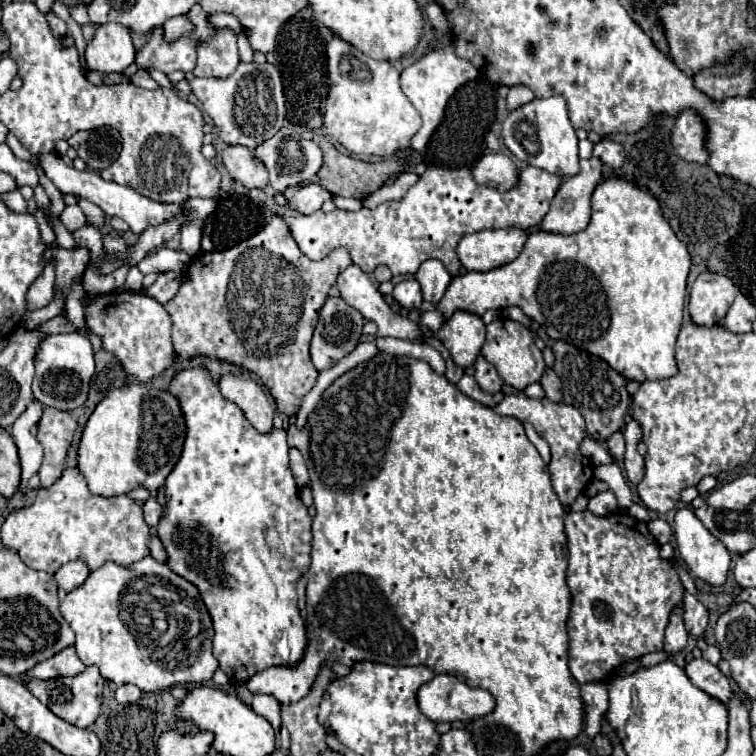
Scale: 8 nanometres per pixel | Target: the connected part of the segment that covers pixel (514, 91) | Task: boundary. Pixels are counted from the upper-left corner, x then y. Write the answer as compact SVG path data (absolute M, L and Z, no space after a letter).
M512 86L506 100L508 100L508 108L512 110L518 108L520 104L526 104L528 100L534 100L534 92L528 86Z

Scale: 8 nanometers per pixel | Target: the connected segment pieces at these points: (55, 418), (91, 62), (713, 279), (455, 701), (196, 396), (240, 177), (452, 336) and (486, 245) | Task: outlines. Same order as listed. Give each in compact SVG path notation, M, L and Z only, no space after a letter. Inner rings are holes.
M44 408L44 414L38 422L38 442L44 448L44 464L38 472L42 488L50 488L62 476L76 428L78 422L70 412Z
M102 24L96 28L96 36L84 50L88 70L96 72L124 72L134 62L134 44L130 30L122 24Z
M702 272L690 292L690 302L688 302L688 310L690 310L690 318L696 326L714 326L718 324L730 304L736 298L736 286L732 284L730 278L722 276L722 274L714 274L714 272Z
M438 674L428 684L424 684L418 692L418 704L420 704L420 710L432 722L456 722L456 720L472 722L474 718L482 718L482 716L494 712L494 708L496 708L496 700L488 690L472 688L448 674Z
M204 364L200 366L194 366L194 368L184 368L180 370L168 384L168 392L178 400L180 408L182 408L182 414L184 414L184 420L186 420L186 440L184 440L184 448L182 448L182 454L174 466L174 470L168 474L166 478L166 504L164 504L164 510L162 510L162 518L160 518L160 524L158 524L158 538L162 540L164 544L164 550L168 554L168 560L166 560L166 566L170 570L174 570L178 576L186 578L188 582L192 582L206 608L208 608L208 614L212 618L212 624L214 624L214 656L218 660L218 666L220 670L236 684L242 684L242 682L248 682L254 674L266 670L266 668L272 668L272 666L288 666L288 668L294 668L306 654L306 630L304 630L304 622L300 618L300 610L298 610L298 598L296 598L296 584L298 584L298 578L302 574L308 572L308 566L310 566L310 554L312 554L312 518L308 516L308 508L302 504L300 496L298 496L298 486L296 486L296 480L292 476L292 470L290 470L290 458L288 458L288 442L286 442L286 432L284 430L278 430L278 428L272 428L270 432L262 434L258 432L244 416L244 412L234 404L234 402L228 402L222 394L220 394L220 388L218 384L212 380L210 372L204 368ZM264 526L274 526L274 530L278 532L278 538L280 542L284 544L284 554L280 556L278 550L270 550L268 544L264 542L264 536L262 536L262 530Z
M228 146L222 152L222 162L228 174L242 184L244 188L266 188L268 186L268 172L260 160L256 160L254 150L244 146Z
M456 310L438 332L438 338L448 348L452 360L462 368L468 368L476 362L476 356L484 344L484 336L486 326L482 318L464 310Z
M518 228L480 230L462 236L458 242L458 260L468 272L488 272L512 262L524 246L526 232Z

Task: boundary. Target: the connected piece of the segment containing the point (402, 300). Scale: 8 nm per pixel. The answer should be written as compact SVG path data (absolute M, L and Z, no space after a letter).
M410 278L410 280L402 280L400 284L394 286L392 296L396 298L396 302L406 308L406 310L418 310L422 304L422 292L420 292L420 284Z

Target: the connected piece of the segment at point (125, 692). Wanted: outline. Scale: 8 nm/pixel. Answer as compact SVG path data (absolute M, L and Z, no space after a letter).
M124 684L124 686L118 686L118 690L116 690L116 700L118 700L120 704L134 704L134 702L138 702L140 694L142 694L142 690L140 690L138 686L134 686L134 684Z

